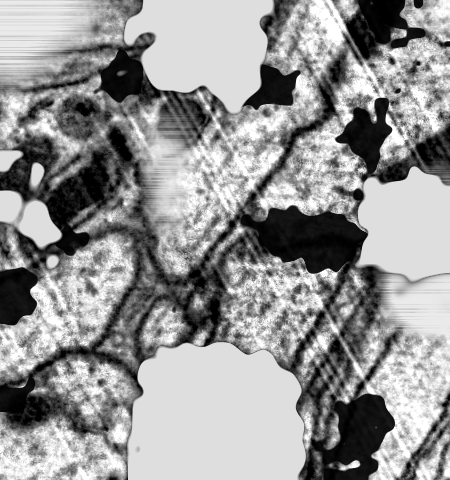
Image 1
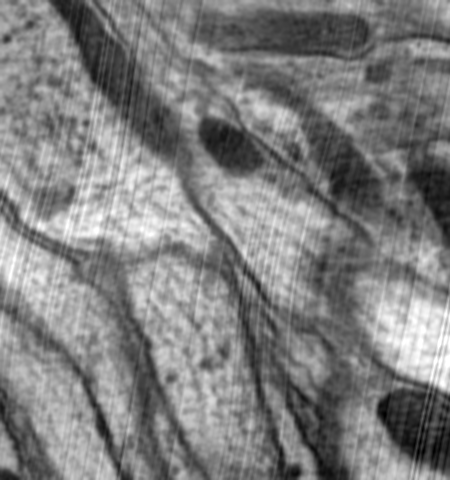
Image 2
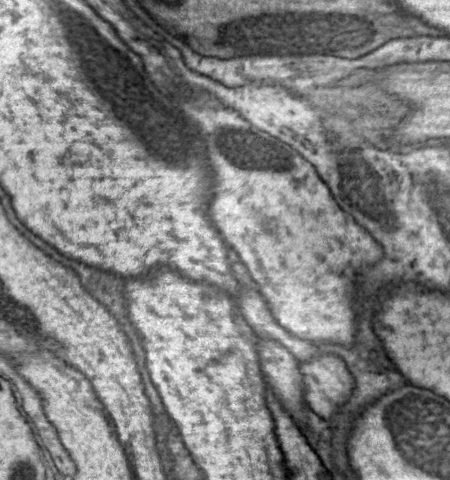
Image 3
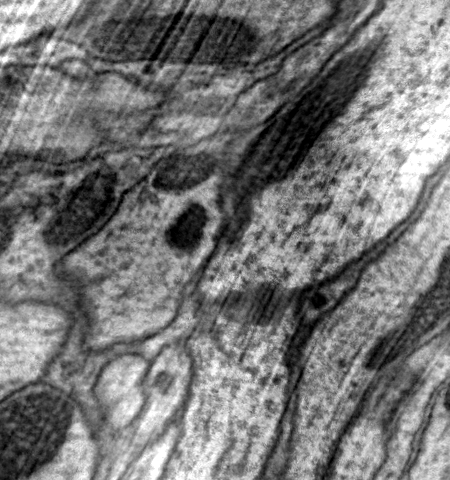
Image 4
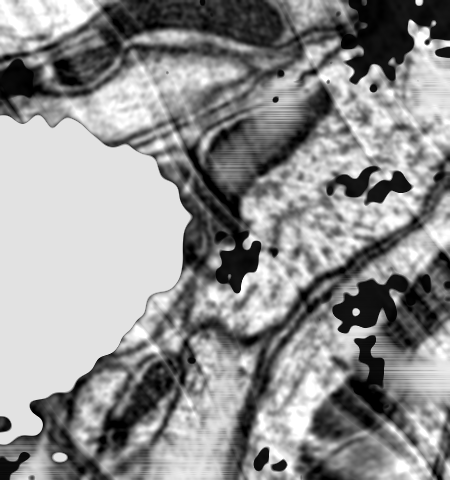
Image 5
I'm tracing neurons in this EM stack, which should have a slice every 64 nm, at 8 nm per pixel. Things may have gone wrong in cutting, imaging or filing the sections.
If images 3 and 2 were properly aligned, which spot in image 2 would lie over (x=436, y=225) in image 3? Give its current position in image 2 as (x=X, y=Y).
(x=437, y=228)

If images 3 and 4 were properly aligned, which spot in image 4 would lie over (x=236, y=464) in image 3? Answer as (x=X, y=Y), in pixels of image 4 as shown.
(x=222, y=458)

